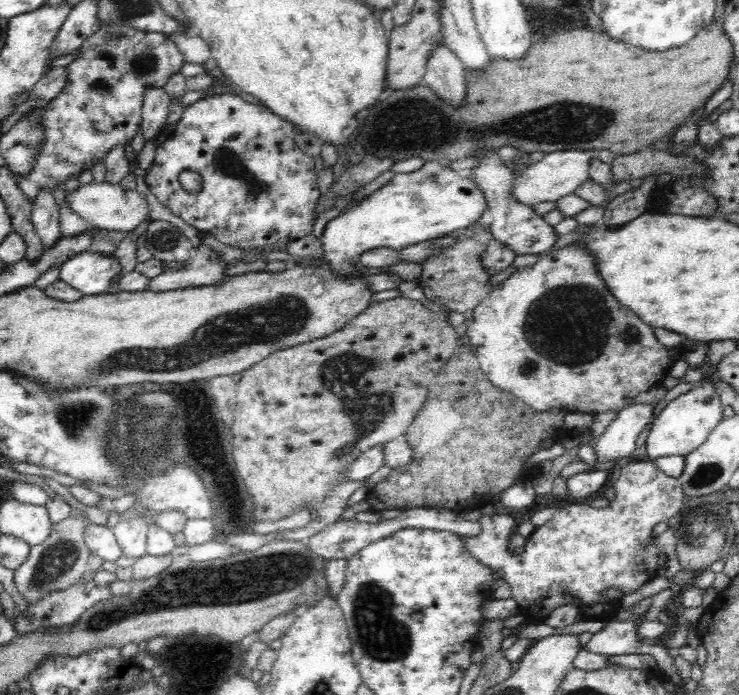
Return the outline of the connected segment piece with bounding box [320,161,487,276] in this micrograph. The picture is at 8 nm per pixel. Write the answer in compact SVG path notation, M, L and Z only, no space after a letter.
M426 161L424 166L415 172L395 174L390 181L370 193L364 200L350 206L348 210L344 210L328 221L320 239L322 252L330 262L329 268L333 274L340 274L340 276L360 274L353 264L367 250L382 247L402 250L416 242L424 242L424 240L432 240L432 238L440 238L446 234L458 232L458 230L468 228L472 222L476 222L486 208L486 200L484 200L482 191L472 179L466 177L466 173L457 173L439 161Z

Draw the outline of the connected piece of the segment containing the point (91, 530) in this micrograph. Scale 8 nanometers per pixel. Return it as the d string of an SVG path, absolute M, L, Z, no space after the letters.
M89 523L82 530L82 539L84 539L84 546L88 554L113 563L121 556L120 545L115 539L113 529L108 529L106 525Z

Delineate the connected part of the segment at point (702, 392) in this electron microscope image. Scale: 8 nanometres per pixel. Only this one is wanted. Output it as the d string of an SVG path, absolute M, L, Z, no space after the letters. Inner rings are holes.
M711 384L694 385L678 391L674 398L669 398L661 405L650 420L651 427L645 440L645 460L654 460L670 455L686 456L706 440L711 430L723 420L723 405Z

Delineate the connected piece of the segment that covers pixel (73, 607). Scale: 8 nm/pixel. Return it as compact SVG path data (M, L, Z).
M83 580L73 584L66 590L47 594L36 604L30 605L29 610L34 614L32 622L27 622L21 615L16 615L16 634L51 627L70 627L78 616L90 608L92 604L113 596L108 584L94 585L93 581L84 583Z

